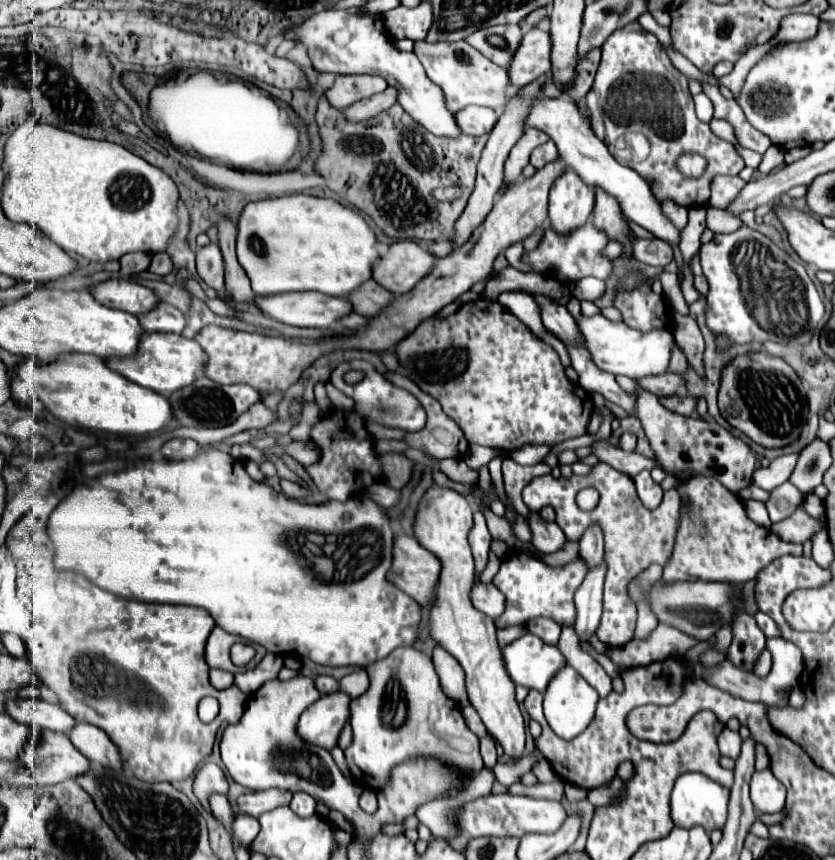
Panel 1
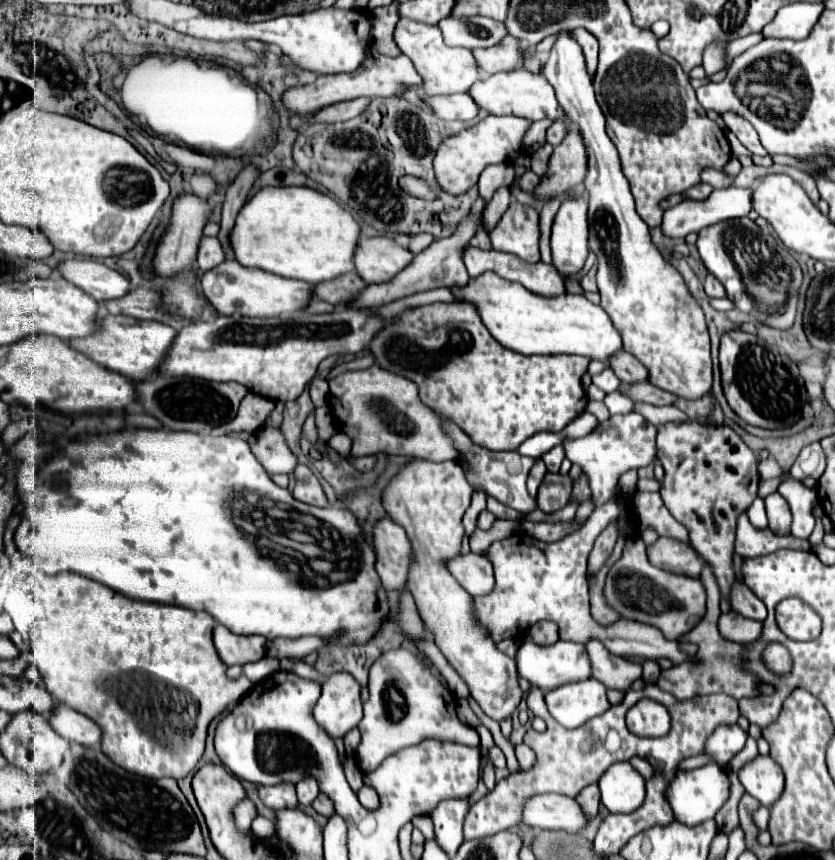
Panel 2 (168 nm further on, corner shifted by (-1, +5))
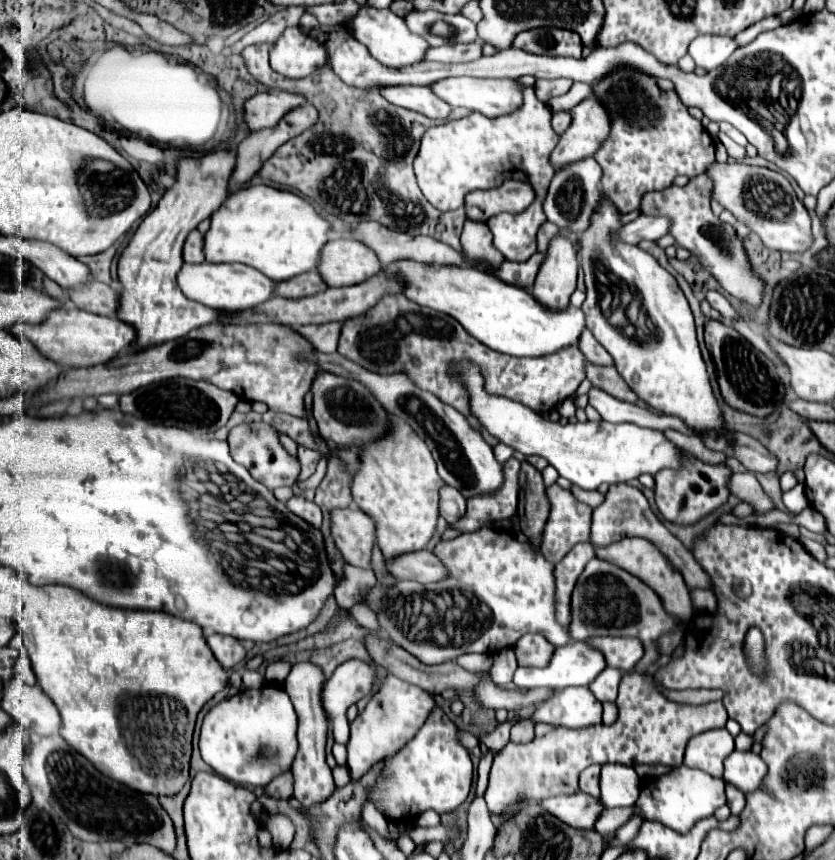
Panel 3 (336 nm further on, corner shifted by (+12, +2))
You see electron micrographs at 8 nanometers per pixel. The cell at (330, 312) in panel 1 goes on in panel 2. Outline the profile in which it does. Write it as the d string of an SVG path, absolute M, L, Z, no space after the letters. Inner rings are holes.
M227 258L215 270L209 270L201 276L201 286L205 298L217 308L217 312L225 316L233 316L235 312L241 316L283 316L283 314L297 314L305 308L307 300L311 300L313 286L301 280L287 280L277 274L267 274L265 270L251 270L241 266L237 260Z

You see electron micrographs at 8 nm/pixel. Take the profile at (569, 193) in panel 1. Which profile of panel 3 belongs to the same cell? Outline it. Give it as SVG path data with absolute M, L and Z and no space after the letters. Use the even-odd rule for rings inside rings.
M556 233L550 239L532 293L540 301L546 301L546 305L550 307L566 307L570 295L576 289L576 275L578 275L576 247L570 243L568 237Z

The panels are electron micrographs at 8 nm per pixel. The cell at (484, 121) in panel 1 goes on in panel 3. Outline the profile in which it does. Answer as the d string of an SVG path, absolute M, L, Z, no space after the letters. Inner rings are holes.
M398 85L398 87L390 87L390 89L380 89L380 93L392 105L422 113L430 119L446 119L452 111L452 107L446 101L442 101L438 95L434 95L434 91L428 87Z

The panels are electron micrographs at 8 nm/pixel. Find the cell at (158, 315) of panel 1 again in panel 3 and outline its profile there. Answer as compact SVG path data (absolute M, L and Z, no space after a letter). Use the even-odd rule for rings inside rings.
M90 281L86 289L70 289L70 301L84 311L114 317L120 307L120 293L100 281Z

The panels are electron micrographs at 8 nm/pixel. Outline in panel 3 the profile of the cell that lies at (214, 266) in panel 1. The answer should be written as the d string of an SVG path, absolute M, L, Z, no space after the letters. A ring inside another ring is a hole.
M200 231L190 233L190 237L186 239L184 245L184 261L186 263L204 263L204 237Z

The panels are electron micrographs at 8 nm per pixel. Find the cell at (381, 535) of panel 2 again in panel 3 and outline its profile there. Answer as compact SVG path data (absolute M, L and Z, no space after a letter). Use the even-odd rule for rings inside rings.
M338 509L332 513L332 535L346 563L368 569L376 545L376 523L360 509Z

